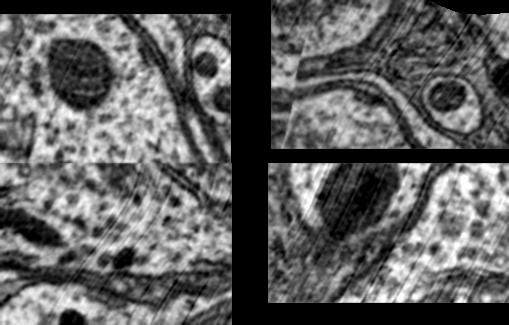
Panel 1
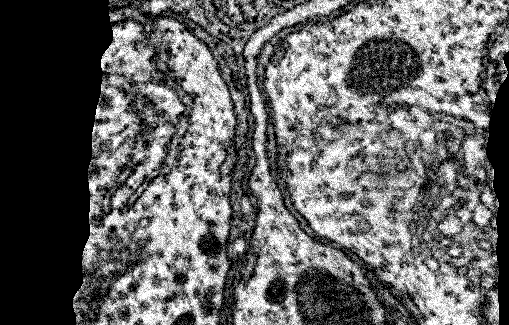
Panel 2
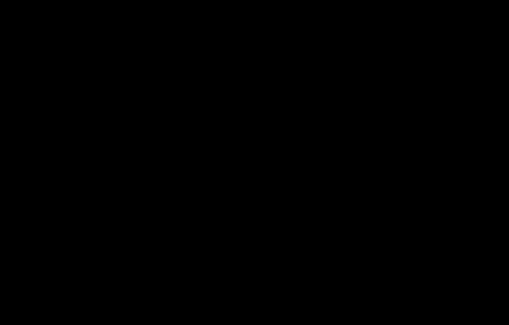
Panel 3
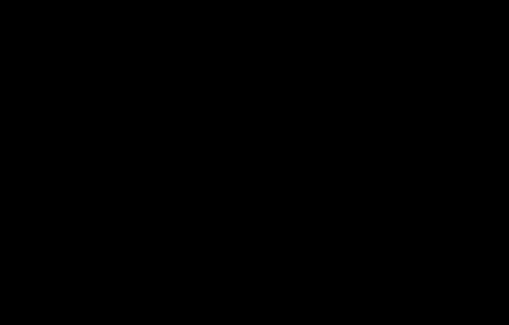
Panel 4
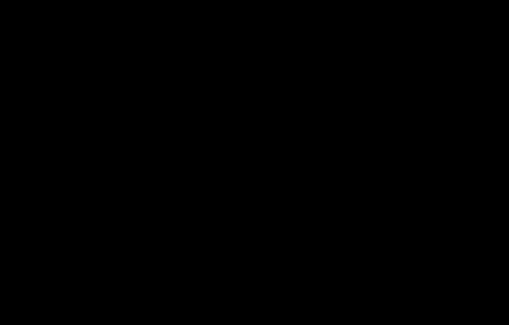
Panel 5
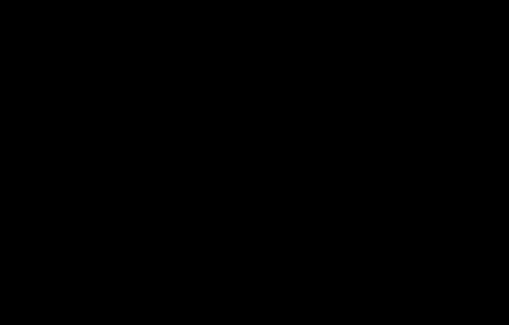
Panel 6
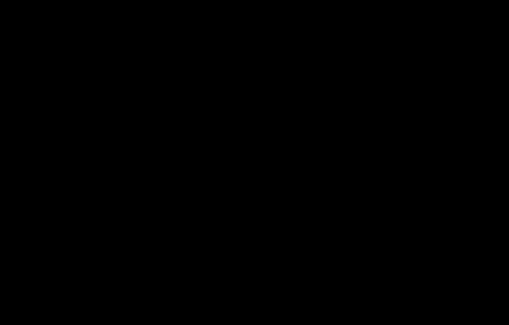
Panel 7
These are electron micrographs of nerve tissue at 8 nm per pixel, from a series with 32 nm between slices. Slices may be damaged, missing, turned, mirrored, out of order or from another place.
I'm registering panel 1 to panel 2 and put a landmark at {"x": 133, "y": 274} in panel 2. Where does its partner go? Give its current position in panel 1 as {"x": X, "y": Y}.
{"x": 103, "y": 184}

